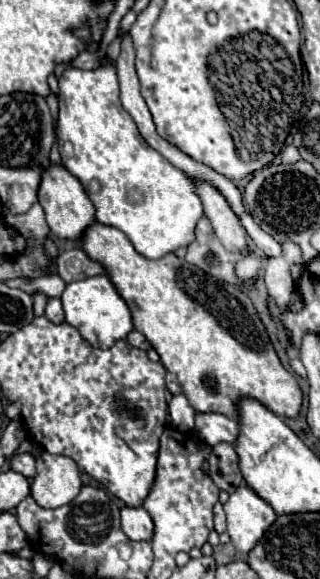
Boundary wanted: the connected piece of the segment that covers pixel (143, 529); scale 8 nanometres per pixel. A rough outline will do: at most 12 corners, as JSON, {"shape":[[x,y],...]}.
{"shape":[[142,506],[120,510],[130,540],[150,542],[154,522]]}

